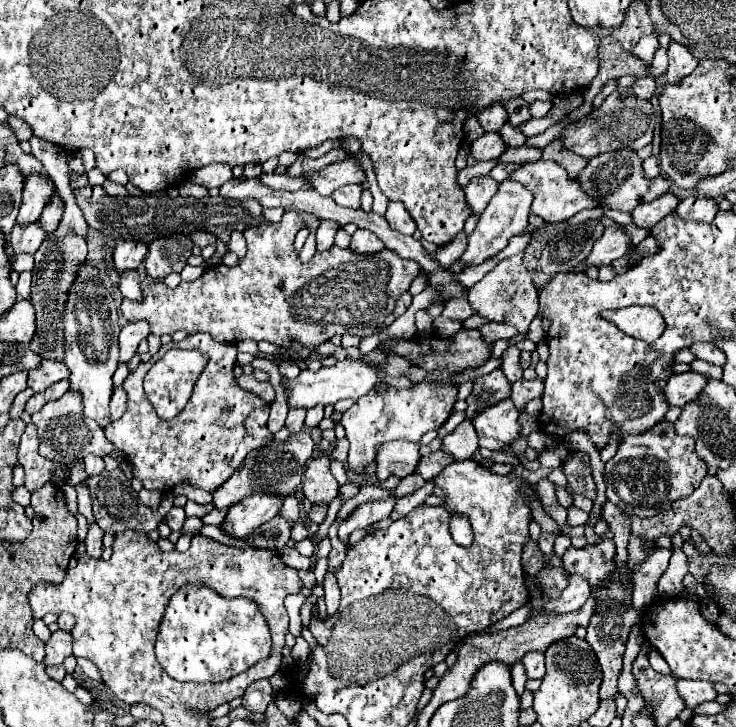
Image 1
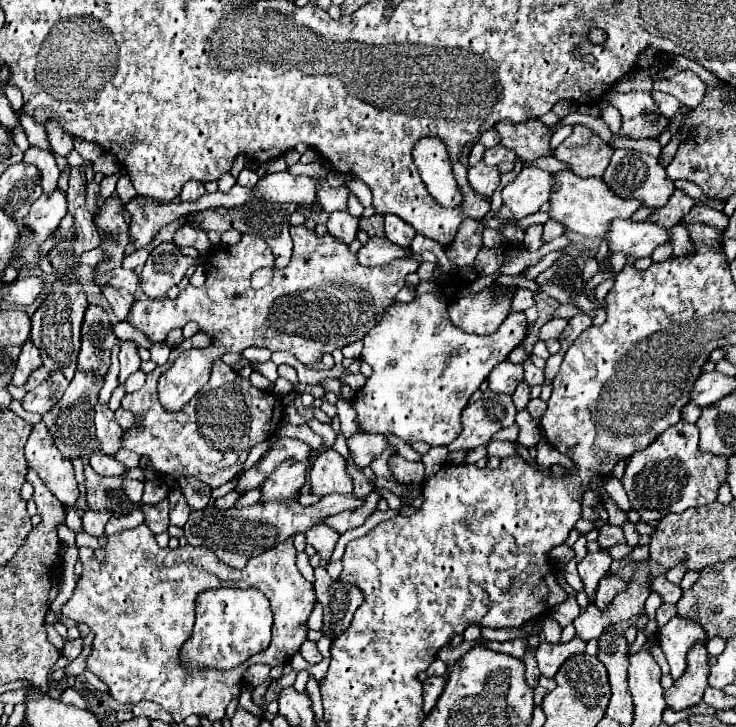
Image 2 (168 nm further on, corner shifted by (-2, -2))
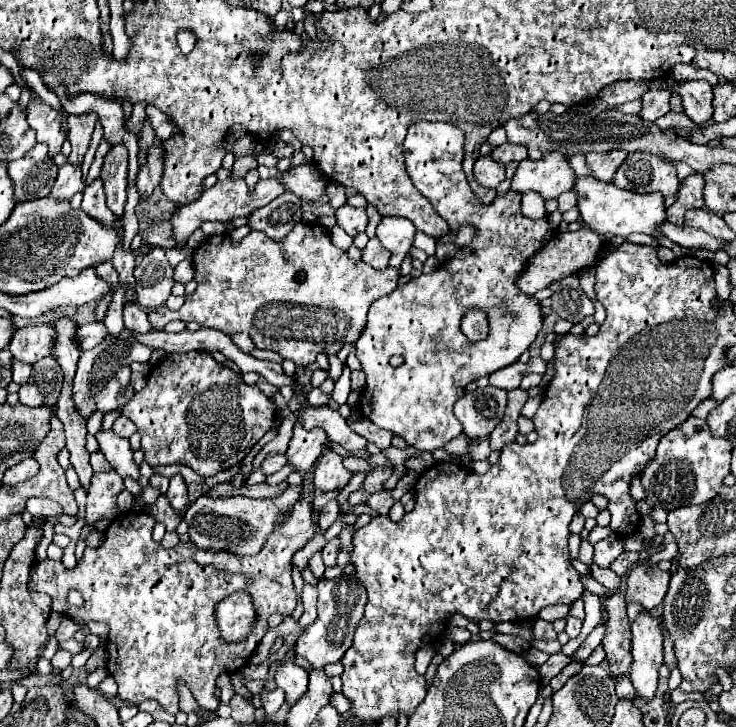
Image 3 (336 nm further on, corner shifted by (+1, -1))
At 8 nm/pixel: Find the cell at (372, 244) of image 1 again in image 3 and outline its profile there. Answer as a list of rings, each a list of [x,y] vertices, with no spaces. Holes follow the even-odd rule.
[[[371,238],[363,248],[363,262],[367,262],[373,268],[387,268],[389,258],[391,258],[391,252],[387,252],[387,248],[383,248],[377,238]]]

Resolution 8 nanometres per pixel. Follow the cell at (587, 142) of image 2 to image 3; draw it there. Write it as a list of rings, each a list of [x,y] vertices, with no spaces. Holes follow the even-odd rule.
[[[589,152],[585,156],[585,164],[591,170],[591,176],[603,182],[611,182],[615,170],[619,168],[619,164],[623,162],[623,158],[627,158],[627,152],[605,152],[605,154],[595,154]]]

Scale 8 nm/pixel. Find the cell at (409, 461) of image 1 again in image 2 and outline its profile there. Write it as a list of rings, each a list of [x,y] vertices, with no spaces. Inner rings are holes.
[[[354,433],[350,439],[346,439],[346,445],[350,449],[350,455],[358,467],[368,467],[386,447],[388,441],[382,435],[372,433]]]

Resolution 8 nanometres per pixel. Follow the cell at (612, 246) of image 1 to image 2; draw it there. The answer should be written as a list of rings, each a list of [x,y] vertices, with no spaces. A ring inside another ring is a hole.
[[[618,219],[610,227],[608,241],[612,251],[622,251],[626,255],[648,257],[658,245],[664,245],[672,239],[672,233],[650,221],[632,221]]]

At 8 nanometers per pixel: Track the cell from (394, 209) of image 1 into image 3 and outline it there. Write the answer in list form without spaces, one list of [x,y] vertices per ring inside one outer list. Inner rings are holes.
[[[383,218],[381,224],[377,226],[377,238],[379,242],[393,254],[391,256],[391,266],[399,268],[399,264],[403,262],[403,258],[407,256],[413,238],[415,238],[415,226],[409,220],[403,218]]]

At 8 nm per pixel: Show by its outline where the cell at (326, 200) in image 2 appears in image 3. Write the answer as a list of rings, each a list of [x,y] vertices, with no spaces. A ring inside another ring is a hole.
[[[301,164],[291,168],[281,178],[281,182],[287,186],[289,192],[297,194],[299,198],[307,202],[319,200],[319,196],[325,192],[325,186],[327,186],[323,172],[315,164]]]

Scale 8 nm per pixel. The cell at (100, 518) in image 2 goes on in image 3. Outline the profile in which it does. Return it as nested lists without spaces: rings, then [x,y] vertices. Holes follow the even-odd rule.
[[[117,472],[93,474],[85,506],[87,524],[97,524],[99,520],[115,520],[117,518],[115,500],[121,490],[123,490],[123,478]]]

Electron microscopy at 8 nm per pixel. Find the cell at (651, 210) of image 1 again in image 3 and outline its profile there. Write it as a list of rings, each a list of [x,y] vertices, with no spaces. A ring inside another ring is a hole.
[[[695,172],[681,182],[677,200],[673,202],[673,206],[667,208],[667,220],[681,226],[685,212],[701,206],[703,206],[703,174]]]

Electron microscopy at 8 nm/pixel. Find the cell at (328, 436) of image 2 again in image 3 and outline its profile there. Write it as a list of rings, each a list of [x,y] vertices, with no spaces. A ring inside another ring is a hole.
[[[342,457],[343,465],[346,469],[351,471],[353,474],[357,472],[370,472],[371,470],[374,470],[374,465],[368,463],[363,458],[355,458],[355,457]]]

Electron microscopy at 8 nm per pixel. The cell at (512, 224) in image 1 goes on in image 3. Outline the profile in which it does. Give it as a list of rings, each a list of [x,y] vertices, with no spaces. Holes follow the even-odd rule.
[[[559,152],[547,154],[539,160],[521,160],[517,172],[511,180],[511,190],[525,194],[537,192],[545,200],[559,198],[559,194],[571,190],[575,184],[575,174],[567,166],[565,158]]]

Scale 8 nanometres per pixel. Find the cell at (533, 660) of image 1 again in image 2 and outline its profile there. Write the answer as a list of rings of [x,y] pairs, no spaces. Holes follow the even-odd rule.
[[[572,639],[570,643],[564,643],[564,645],[550,645],[550,643],[542,643],[538,653],[536,653],[536,659],[538,659],[538,669],[542,671],[542,675],[546,677],[554,677],[558,673],[558,669],[574,655],[578,653],[584,653],[586,651],[586,641],[584,639]]]

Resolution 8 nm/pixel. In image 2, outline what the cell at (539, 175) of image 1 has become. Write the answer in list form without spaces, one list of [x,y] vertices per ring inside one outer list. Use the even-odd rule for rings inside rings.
[[[560,171],[554,175],[558,189],[550,197],[550,217],[562,221],[568,229],[588,235],[588,237],[606,237],[610,231],[610,223],[618,217],[632,217],[640,207],[642,201],[638,199],[622,199],[610,191],[610,187],[602,181],[602,177],[578,177],[572,171]]]

